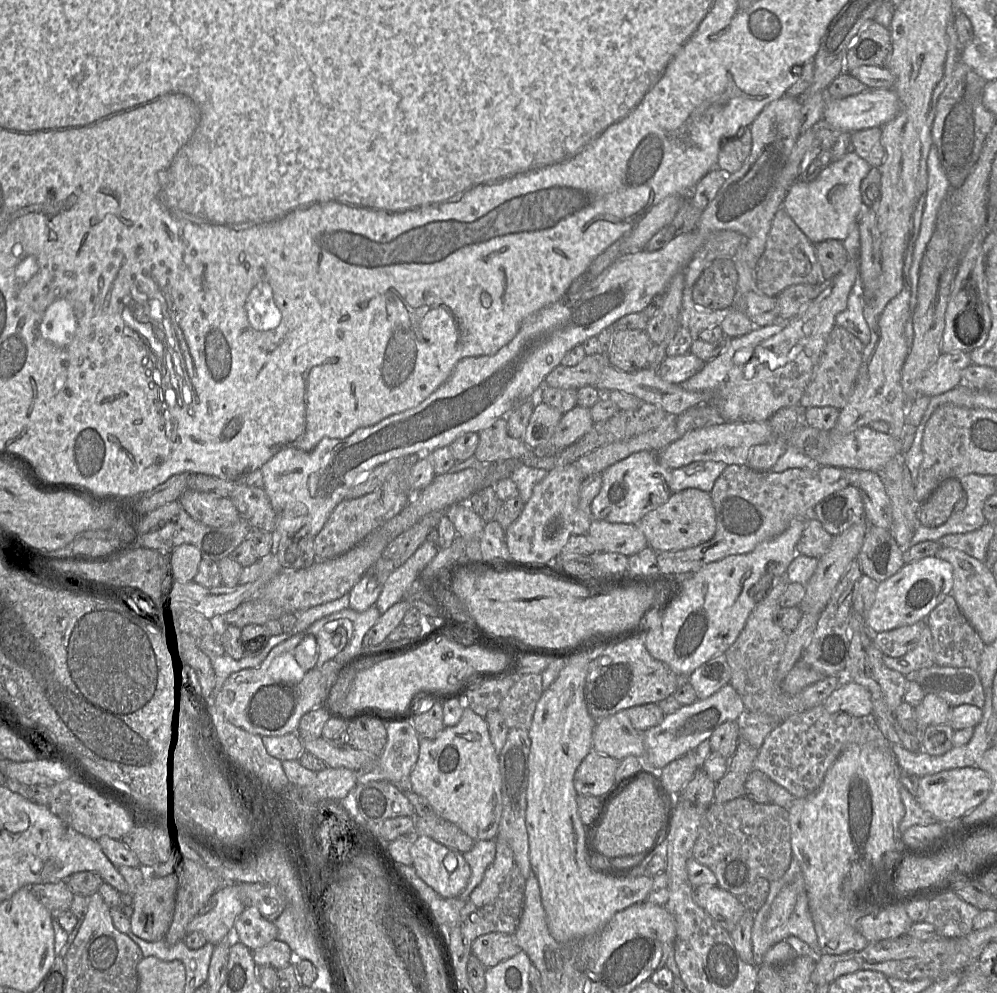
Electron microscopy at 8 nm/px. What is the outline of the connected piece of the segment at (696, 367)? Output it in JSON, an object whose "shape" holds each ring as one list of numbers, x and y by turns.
{"shape":[[689,352,674,357,666,356,656,372,666,382,681,384,700,372,705,364,706,362]]}

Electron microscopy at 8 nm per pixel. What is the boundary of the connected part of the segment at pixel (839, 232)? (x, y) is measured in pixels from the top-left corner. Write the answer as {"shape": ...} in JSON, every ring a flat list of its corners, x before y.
{"shape":[[855,151,849,152,826,165,815,180,794,181,784,197,783,207,814,245,829,239,843,242,863,209,860,185,870,169]]}

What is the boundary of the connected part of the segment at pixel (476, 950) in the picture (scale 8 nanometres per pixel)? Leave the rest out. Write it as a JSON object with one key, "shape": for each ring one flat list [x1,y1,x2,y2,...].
{"shape":[[491,932,476,938,471,945,471,953,483,966,491,968,522,951,514,934]]}

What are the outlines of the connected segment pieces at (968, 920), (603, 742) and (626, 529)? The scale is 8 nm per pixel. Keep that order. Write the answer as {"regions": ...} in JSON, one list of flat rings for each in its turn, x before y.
{"regions":[[[954,891,929,899,928,903,925,921,934,925,942,936,958,938,974,931,973,920,980,910,965,902]],[[626,710,598,721,593,731,592,744,593,750,617,760,628,756,645,759,643,732,632,725]],[[593,519,587,533,598,551,630,557,648,547,643,532,635,524,610,523]]]}

